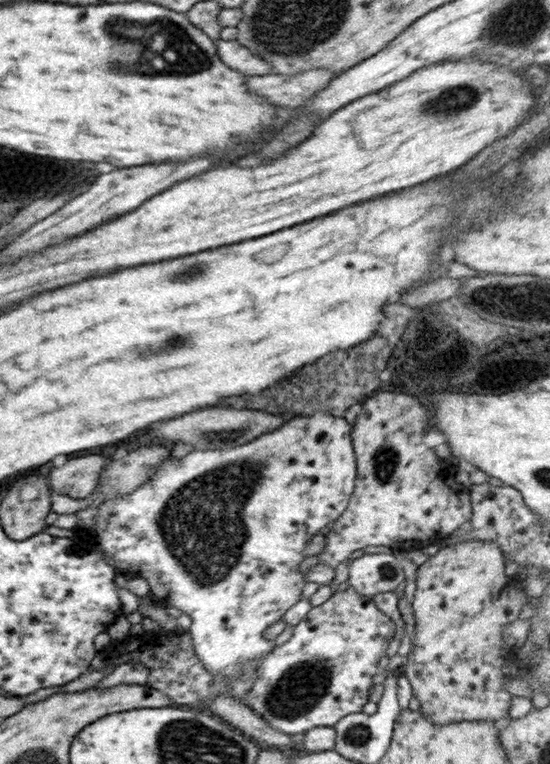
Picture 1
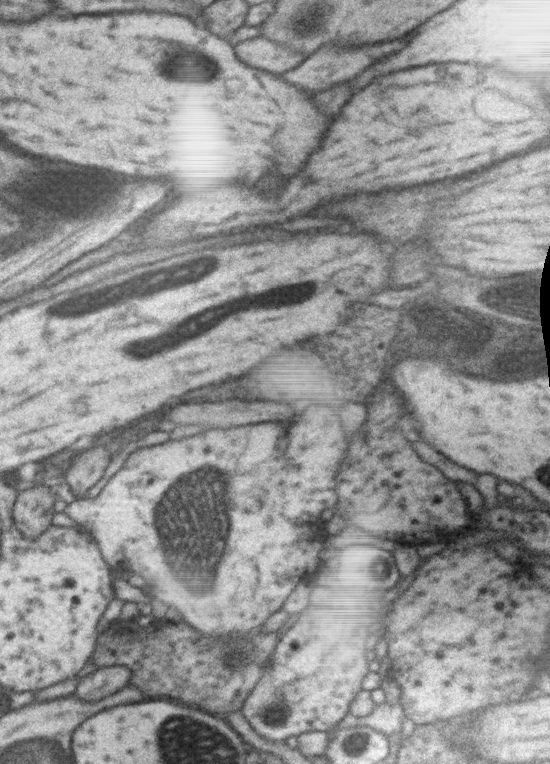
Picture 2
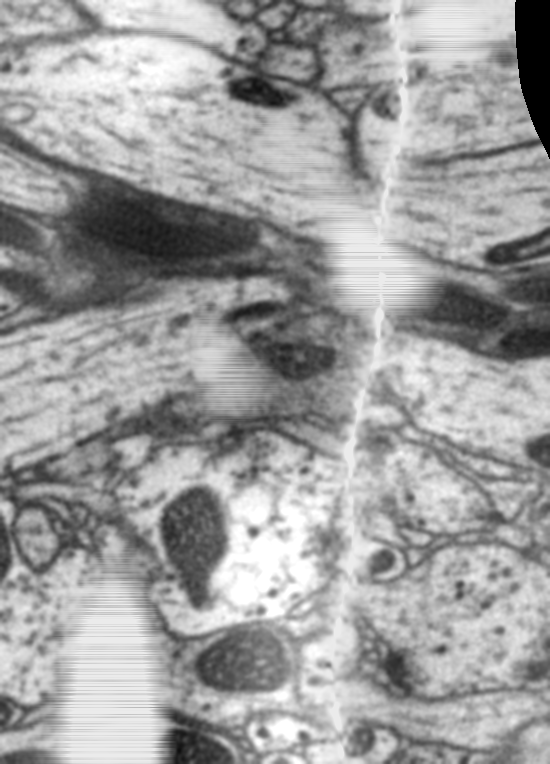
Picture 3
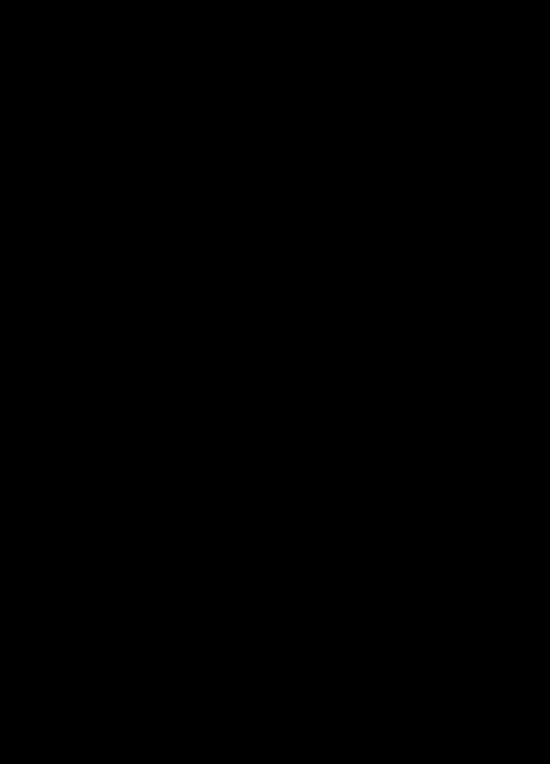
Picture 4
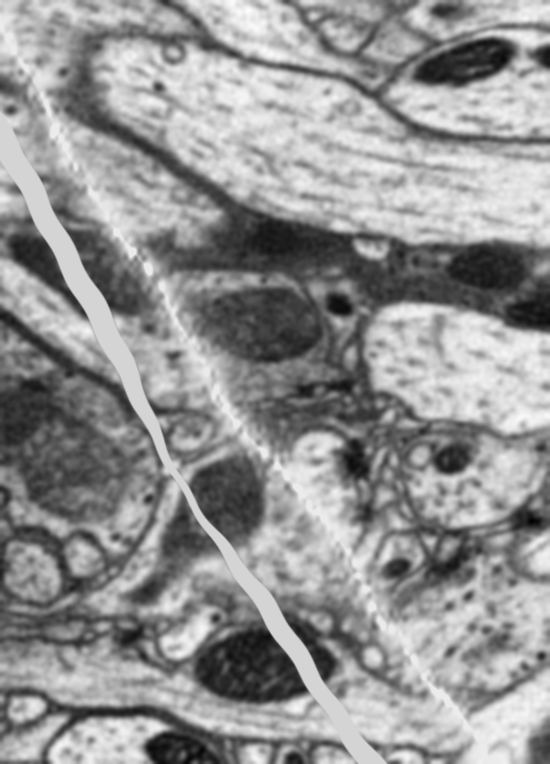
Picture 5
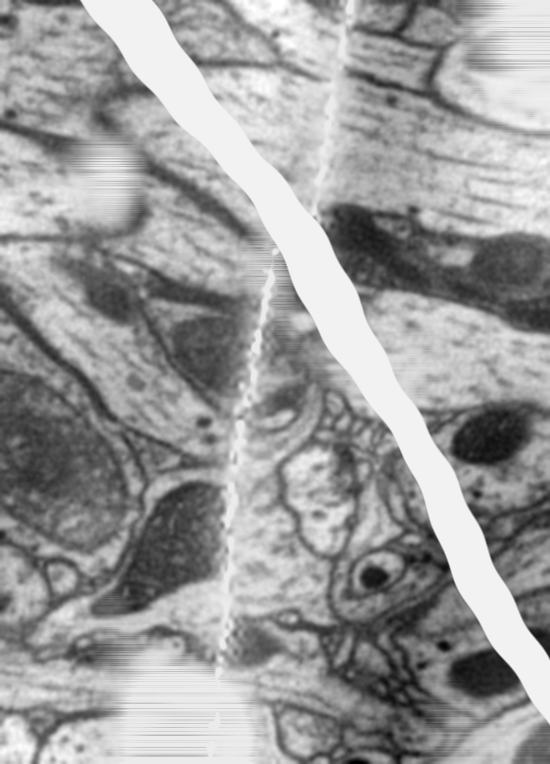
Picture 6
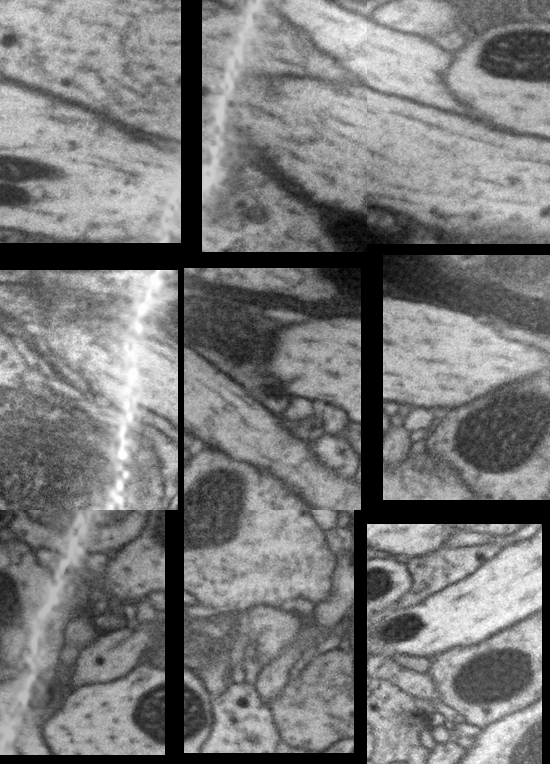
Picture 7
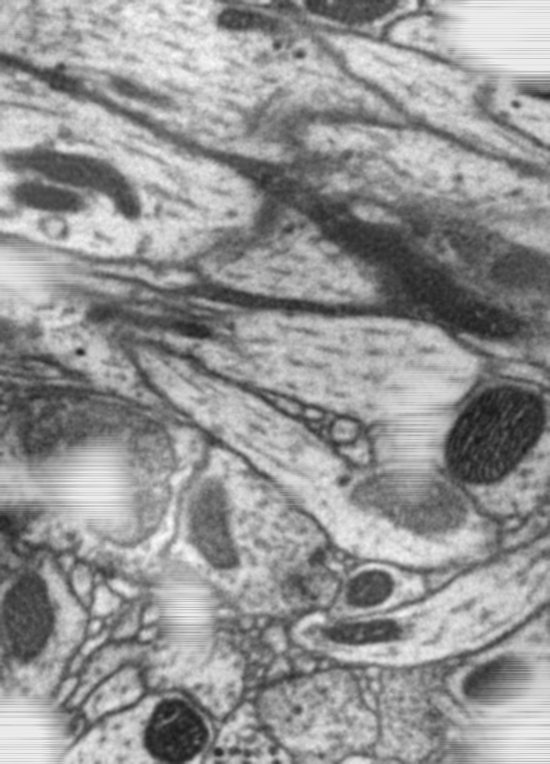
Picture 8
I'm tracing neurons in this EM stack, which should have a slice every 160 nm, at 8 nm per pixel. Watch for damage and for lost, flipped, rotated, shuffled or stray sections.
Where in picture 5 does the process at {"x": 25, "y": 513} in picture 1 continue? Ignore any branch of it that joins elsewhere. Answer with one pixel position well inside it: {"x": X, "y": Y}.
{"x": 30, "y": 573}

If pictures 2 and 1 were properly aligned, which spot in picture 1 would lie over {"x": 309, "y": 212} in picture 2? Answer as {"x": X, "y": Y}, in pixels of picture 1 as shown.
{"x": 311, "y": 211}

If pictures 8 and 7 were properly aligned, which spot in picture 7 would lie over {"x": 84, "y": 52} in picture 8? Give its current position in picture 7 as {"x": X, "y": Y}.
{"x": 94, "y": 65}

